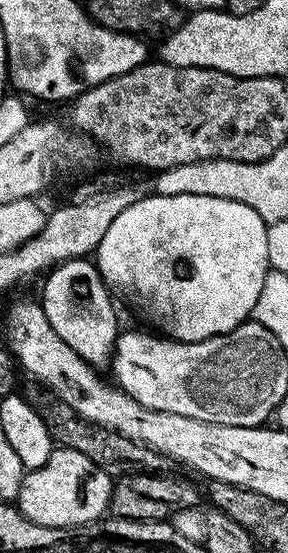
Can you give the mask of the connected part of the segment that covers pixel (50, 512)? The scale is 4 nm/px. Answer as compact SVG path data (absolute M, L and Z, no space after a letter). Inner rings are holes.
M56 446L49 461L26 472L19 486L19 514L46 527L80 527L94 523L108 514L113 479L105 469L93 465L85 453Z

